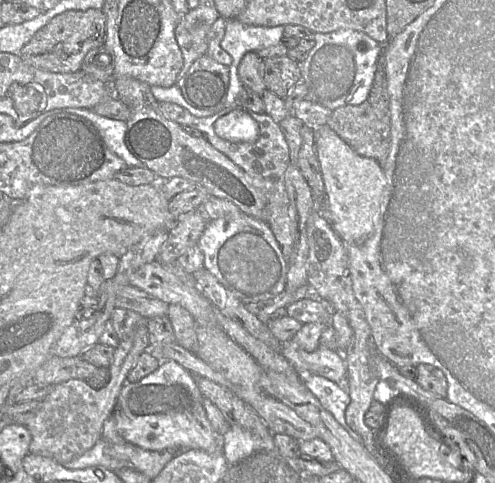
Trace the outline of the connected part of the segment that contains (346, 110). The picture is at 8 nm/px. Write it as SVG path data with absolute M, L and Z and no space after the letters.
M383 52L376 63L376 71L369 96L360 105L346 105L335 109L327 125L358 155L375 159L383 169L390 149L391 115L387 79L383 66Z

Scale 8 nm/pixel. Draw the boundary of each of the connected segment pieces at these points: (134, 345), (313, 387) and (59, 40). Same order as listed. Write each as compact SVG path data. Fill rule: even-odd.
M139 325L129 336L121 339L115 348L112 363L108 367L109 381L104 387L95 389L87 381L74 378L53 385L49 394L40 401L34 417L26 424L31 433L29 452L52 458L62 464L91 449L101 438L103 423L112 415L119 393L128 382L129 372L139 356L148 350L148 345L147 327Z
M316 374L299 375L304 385L315 395L323 408L333 415L354 440L363 444L363 438L346 422L345 411L350 403L347 390L339 384Z
M101 9L71 10L54 17L22 48L20 58L28 65L54 73L73 73L81 70L87 53L104 44L106 15Z

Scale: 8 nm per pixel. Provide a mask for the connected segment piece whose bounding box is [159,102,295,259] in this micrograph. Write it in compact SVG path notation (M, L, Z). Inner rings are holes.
M168 102L159 103L160 113L169 120L178 123L181 126L189 126L198 129L204 138L218 151L226 155L232 162L239 166L259 188L267 199L267 224L273 232L276 240L281 246L286 259L289 259L293 253L295 238L292 231L292 221L290 217L290 200L286 190L284 175L290 165L290 153L287 141L280 128L268 114L251 113L251 117L258 125L258 136L251 143L231 143L221 139L216 135L213 129L215 121L240 105L225 107L208 117L196 117L185 108Z

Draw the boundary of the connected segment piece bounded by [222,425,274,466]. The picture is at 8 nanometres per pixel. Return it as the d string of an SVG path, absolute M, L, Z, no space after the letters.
M230 425L222 437L223 455L230 466L247 459L260 450L274 450L273 447L267 447L259 435L238 425Z

